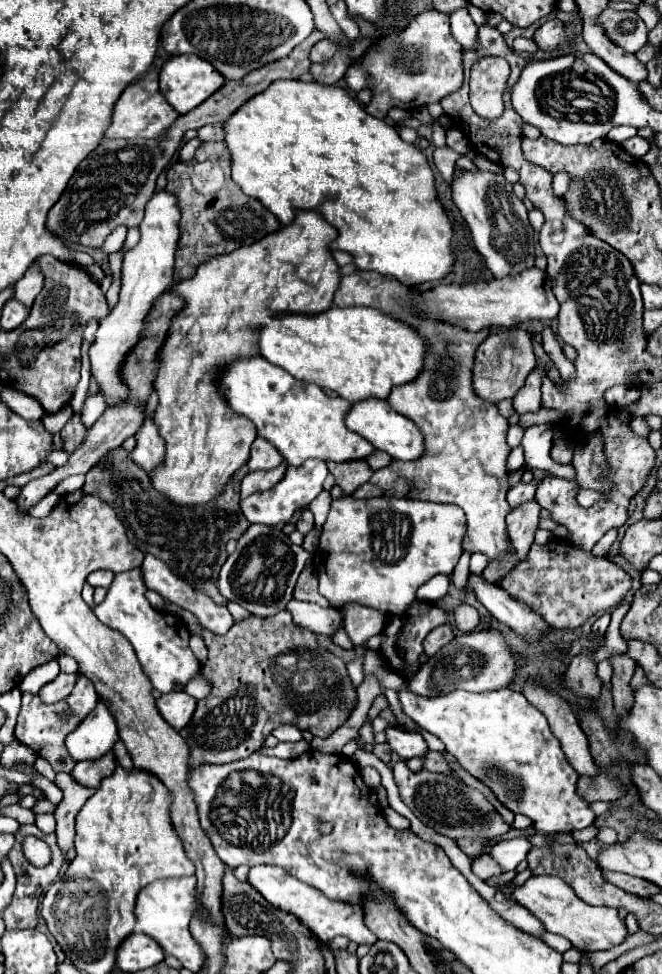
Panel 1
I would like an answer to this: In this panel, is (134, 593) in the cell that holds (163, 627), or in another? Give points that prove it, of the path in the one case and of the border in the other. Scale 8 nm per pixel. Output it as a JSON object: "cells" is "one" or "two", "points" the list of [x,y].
{"cells":"one","points":[[149,612]]}

